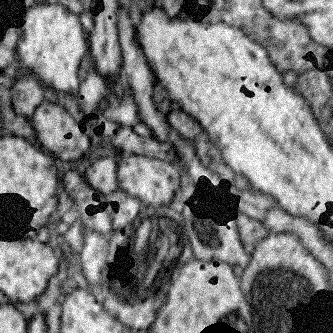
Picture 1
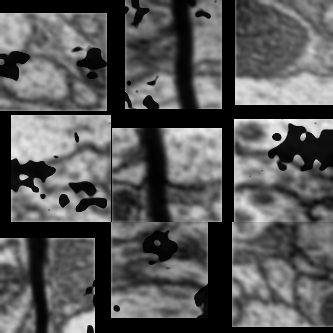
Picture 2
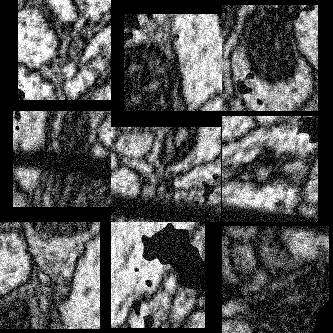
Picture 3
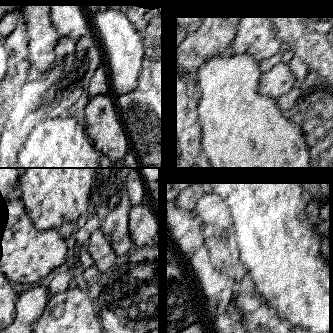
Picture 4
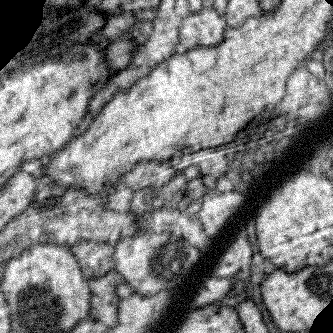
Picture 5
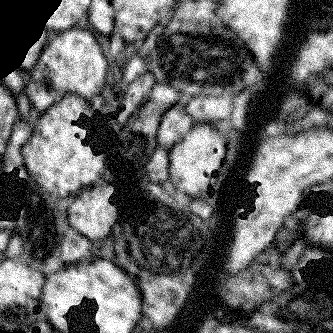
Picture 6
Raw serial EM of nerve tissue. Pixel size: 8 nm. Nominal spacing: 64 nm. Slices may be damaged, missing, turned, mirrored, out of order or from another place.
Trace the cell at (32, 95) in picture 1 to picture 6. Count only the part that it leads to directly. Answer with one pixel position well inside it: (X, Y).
(74, 244)

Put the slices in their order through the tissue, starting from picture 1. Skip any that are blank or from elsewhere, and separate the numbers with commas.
1, 4, 6, 3, 5, 2

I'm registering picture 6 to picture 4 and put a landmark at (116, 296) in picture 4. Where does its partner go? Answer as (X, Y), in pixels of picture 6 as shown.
(173, 45)

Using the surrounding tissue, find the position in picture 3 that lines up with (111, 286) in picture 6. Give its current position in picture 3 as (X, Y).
(16, 245)

